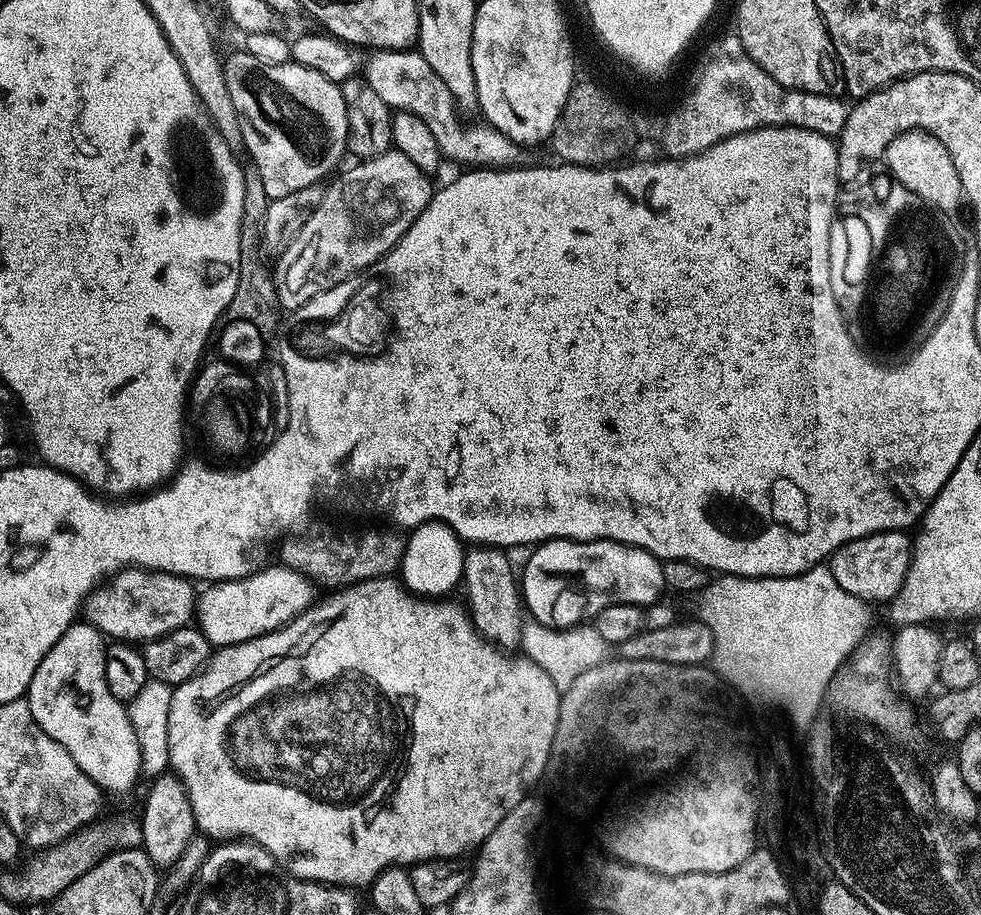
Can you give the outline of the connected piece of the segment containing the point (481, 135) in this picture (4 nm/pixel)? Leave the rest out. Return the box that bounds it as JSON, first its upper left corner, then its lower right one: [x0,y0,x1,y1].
[363,50,525,168]

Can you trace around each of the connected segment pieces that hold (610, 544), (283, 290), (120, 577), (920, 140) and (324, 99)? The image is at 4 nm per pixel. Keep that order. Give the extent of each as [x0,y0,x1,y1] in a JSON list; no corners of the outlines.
[[518,540,665,628],[274,150,434,310],[82,566,198,641],[884,130,962,216],[224,50,348,200]]

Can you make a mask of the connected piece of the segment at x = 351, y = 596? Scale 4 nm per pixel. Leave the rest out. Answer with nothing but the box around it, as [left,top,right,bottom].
[168,578,561,886]

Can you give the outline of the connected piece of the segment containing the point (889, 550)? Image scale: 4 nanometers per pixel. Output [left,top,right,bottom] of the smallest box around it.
[830,531,914,602]

